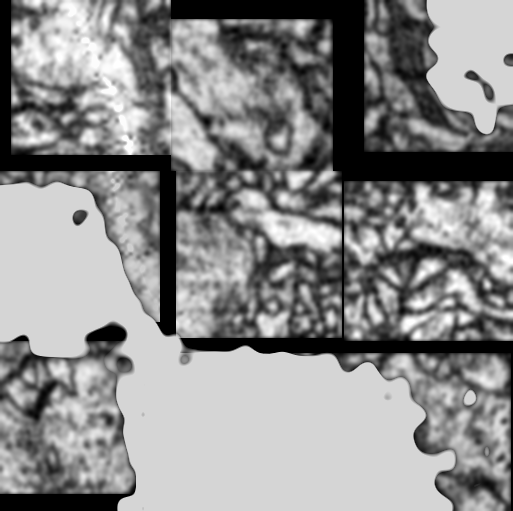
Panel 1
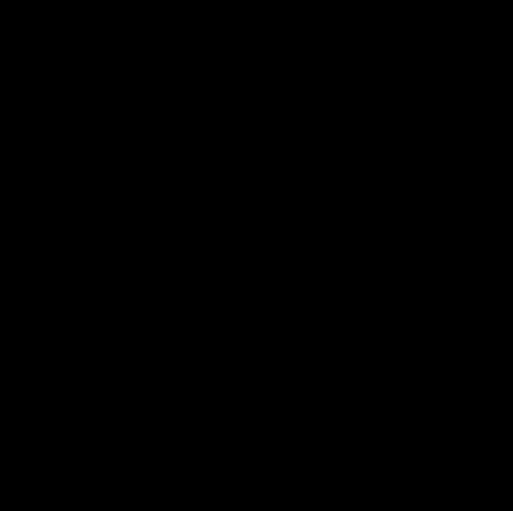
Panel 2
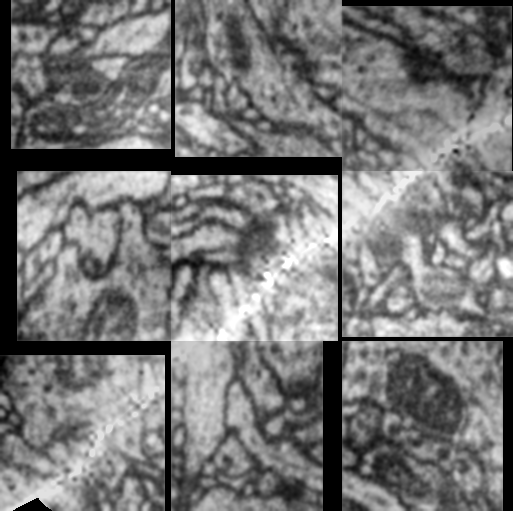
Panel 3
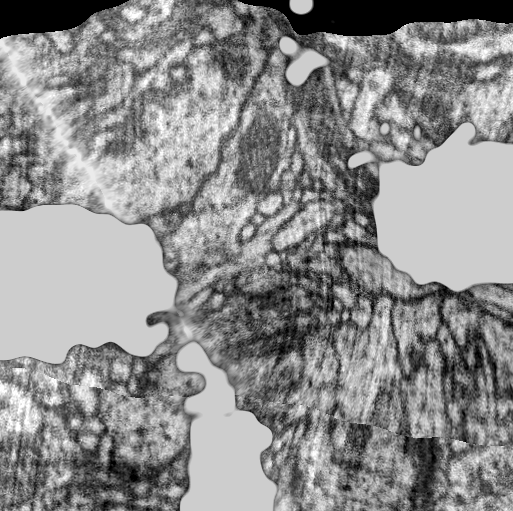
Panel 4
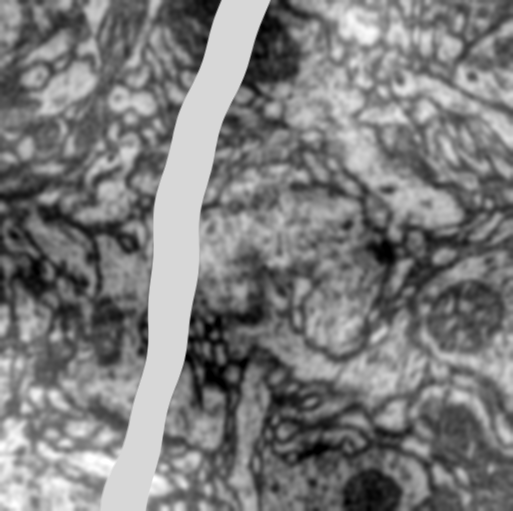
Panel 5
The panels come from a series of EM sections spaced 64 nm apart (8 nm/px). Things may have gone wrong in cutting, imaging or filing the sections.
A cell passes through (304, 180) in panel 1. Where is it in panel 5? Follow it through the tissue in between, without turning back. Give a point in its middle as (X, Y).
(242, 96)

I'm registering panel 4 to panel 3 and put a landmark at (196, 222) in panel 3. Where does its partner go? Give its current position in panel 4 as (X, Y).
(311, 298)

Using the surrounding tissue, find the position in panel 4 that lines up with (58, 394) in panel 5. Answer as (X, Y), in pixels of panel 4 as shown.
(395, 498)

